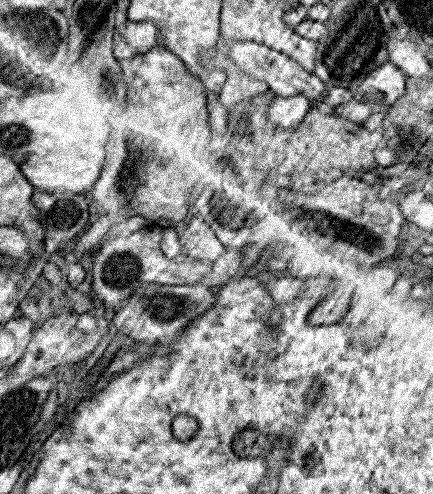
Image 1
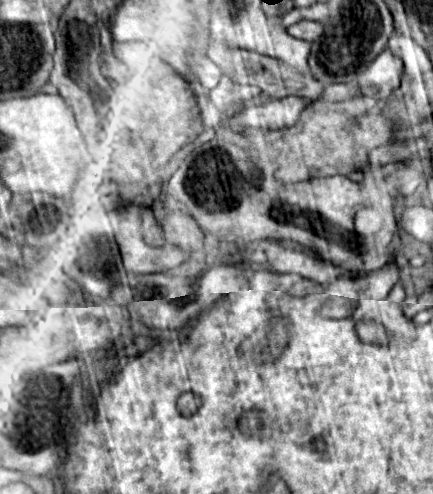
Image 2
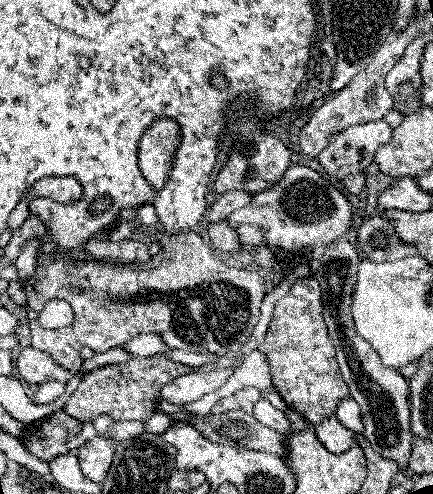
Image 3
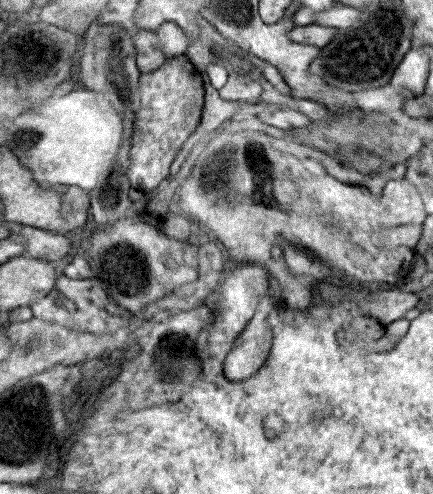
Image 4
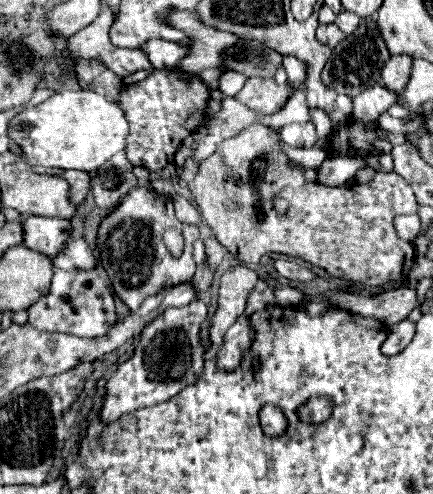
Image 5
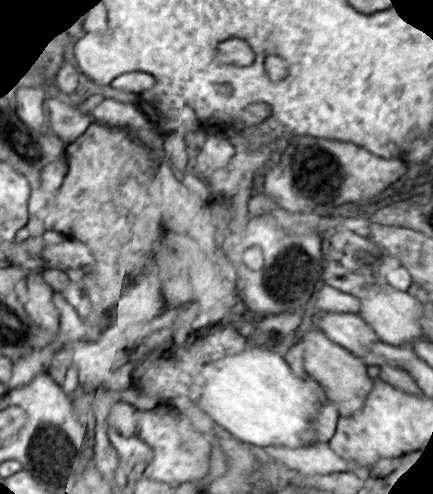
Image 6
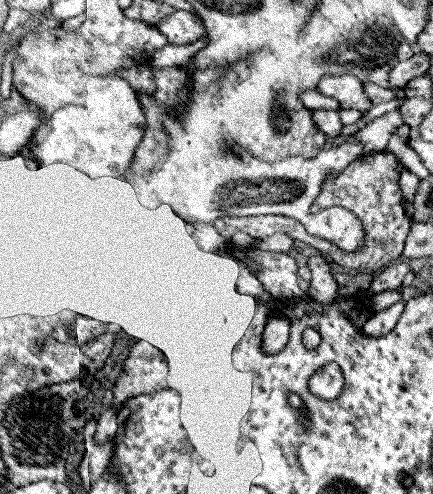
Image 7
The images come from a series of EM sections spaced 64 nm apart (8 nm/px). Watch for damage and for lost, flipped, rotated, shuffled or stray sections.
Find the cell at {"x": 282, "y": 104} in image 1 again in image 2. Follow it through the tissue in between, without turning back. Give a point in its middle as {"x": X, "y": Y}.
{"x": 279, "y": 114}

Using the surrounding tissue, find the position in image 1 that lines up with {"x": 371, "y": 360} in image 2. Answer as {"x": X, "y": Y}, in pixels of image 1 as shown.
{"x": 358, "y": 367}

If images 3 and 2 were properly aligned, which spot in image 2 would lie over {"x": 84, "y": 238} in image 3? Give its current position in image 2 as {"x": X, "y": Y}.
{"x": 326, "y": 284}

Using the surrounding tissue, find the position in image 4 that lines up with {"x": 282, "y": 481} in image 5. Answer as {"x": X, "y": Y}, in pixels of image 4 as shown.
{"x": 282, "y": 483}

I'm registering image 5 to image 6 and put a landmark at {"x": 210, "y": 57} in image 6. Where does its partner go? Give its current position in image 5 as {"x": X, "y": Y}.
{"x": 334, "y": 384}

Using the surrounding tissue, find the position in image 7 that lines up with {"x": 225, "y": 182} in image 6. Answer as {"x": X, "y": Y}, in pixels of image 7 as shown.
{"x": 255, "y": 265}

